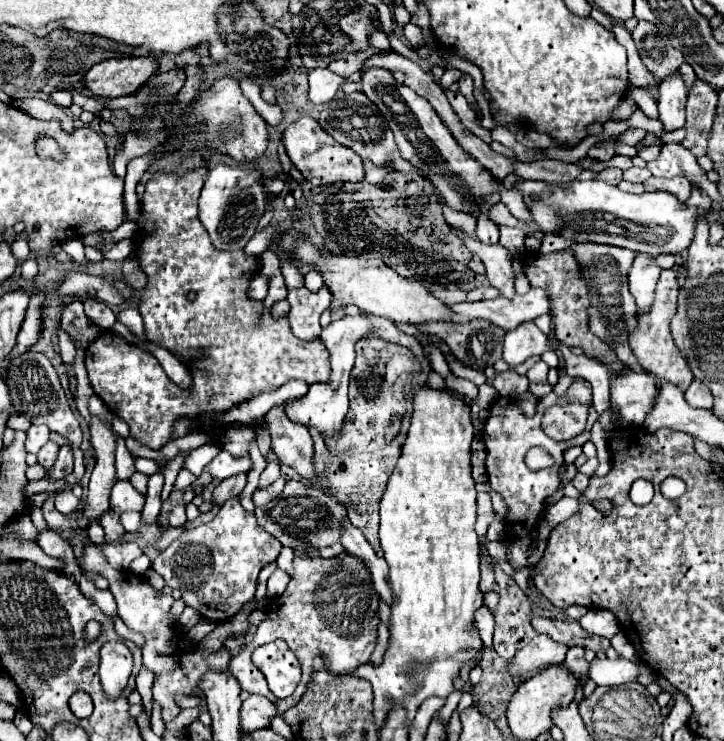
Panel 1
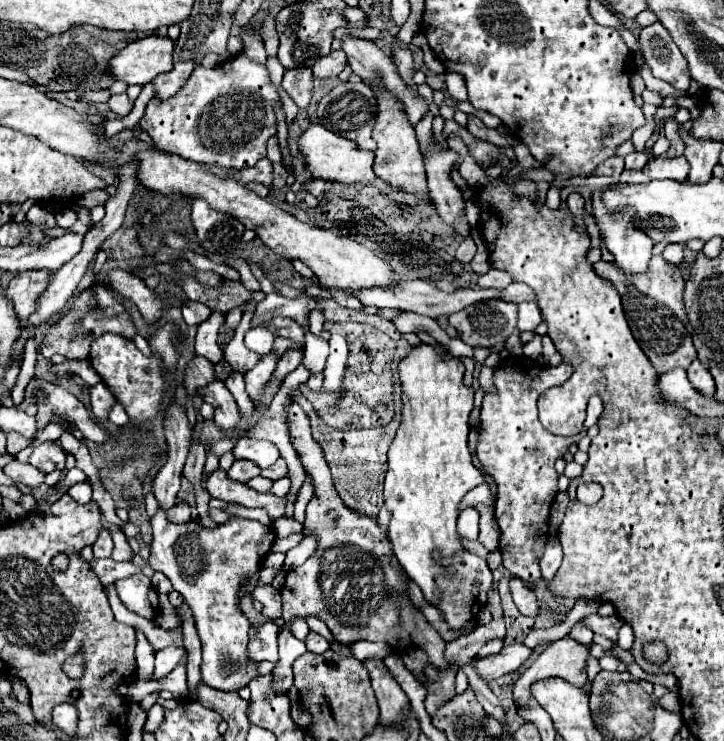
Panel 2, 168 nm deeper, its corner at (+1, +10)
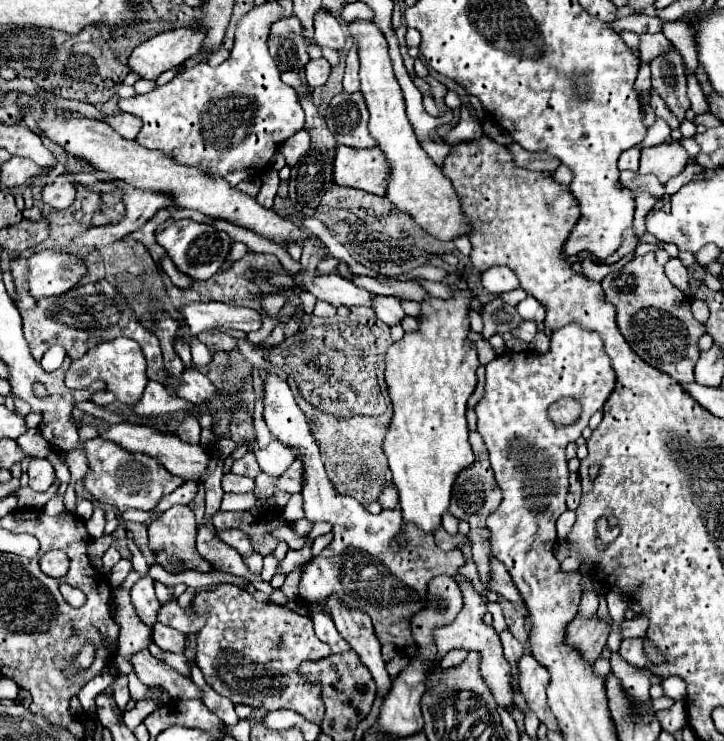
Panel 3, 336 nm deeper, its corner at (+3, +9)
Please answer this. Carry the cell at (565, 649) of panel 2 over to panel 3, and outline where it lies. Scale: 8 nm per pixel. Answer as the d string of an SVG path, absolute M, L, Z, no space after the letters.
M593 615L591 619L575 617L567 625L565 645L569 645L571 649L577 649L583 661L593 665L605 647L607 635L609 635L609 627L603 621L599 621L597 615Z

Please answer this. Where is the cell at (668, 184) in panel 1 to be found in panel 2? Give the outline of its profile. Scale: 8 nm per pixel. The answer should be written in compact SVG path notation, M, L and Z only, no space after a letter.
M655 156L655 158L651 158L647 162L643 172L647 176L651 176L653 180L677 180L677 182L683 182L683 180L687 180L689 164L687 164L685 156L677 156L677 158Z

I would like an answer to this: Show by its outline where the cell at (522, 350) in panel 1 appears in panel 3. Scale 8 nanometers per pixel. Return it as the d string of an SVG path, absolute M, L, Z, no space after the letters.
M527 295L527 299L523 299L519 305L517 305L517 311L519 315L525 319L525 321L535 321L537 325L543 323L545 319L545 307L537 305L537 299Z

